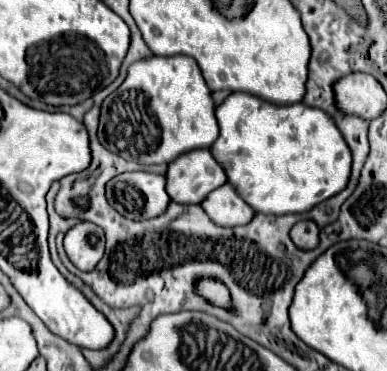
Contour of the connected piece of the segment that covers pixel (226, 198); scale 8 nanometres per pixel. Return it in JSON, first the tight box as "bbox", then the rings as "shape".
{"bbox":[201,182,255,226],"shape":[[[229,182],[215,188],[201,202],[201,208],[217,226],[241,226],[255,216],[253,208],[239,198],[239,194],[233,190],[233,186],[229,186]]]}

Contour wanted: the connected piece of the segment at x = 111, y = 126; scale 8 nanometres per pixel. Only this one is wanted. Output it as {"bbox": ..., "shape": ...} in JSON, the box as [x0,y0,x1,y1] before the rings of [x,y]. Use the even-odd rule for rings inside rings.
{"bbox":[99,56,219,164],"shape":[[[149,56],[129,66],[123,84],[101,104],[99,142],[113,154],[139,164],[173,162],[179,154],[209,148],[219,128],[211,90],[189,56]]]}

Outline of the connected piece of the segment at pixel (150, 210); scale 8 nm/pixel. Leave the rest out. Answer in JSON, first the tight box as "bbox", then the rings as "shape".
{"bbox":[105,172,171,220],"shape":[[[123,172],[105,186],[107,202],[125,218],[147,220],[165,212],[171,198],[165,192],[165,176],[149,172]]]}

